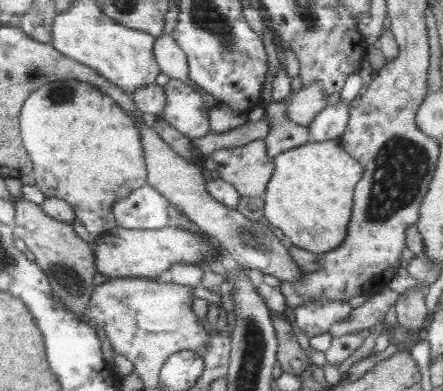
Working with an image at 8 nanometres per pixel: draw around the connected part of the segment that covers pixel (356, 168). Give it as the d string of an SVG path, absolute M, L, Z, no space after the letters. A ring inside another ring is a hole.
M338 139L311 141L276 155L274 170L264 191L264 216L295 247L323 255L344 241L350 222L353 194L362 178L362 165Z

